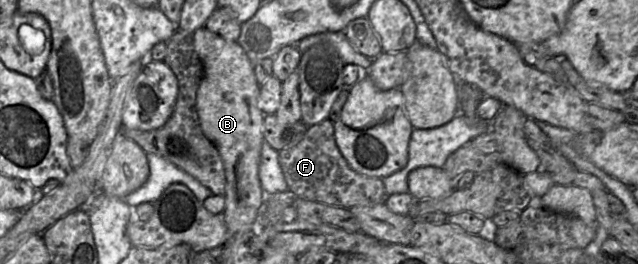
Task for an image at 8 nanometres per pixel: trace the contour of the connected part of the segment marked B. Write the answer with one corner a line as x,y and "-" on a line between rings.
205,26
193,33
193,41
204,67
197,92
197,113
203,133
216,146
224,164
226,194
223,215
232,238
239,231
251,231
263,203
259,166
265,114
258,108
260,84
254,66
237,41
227,40

